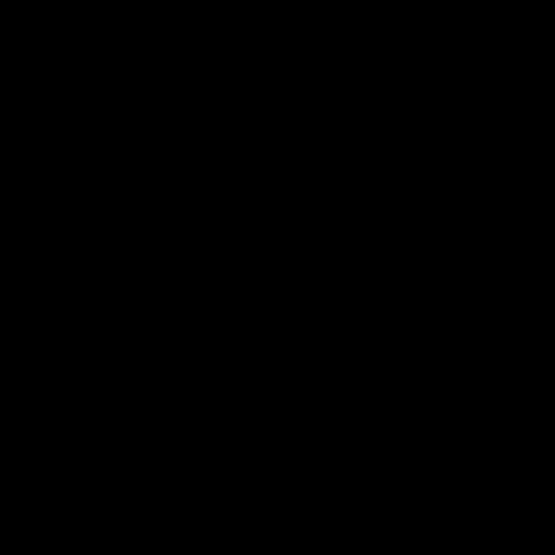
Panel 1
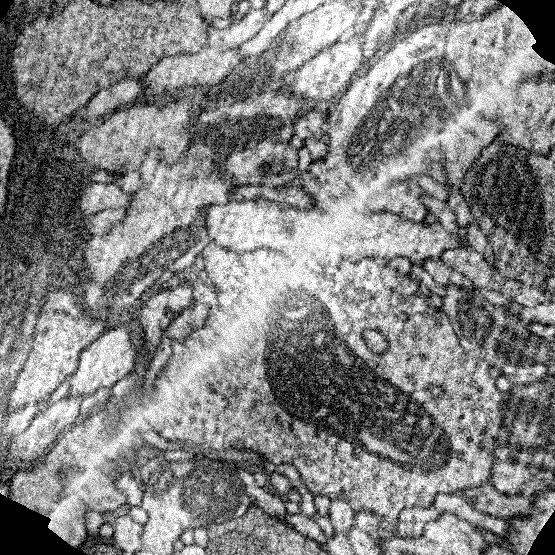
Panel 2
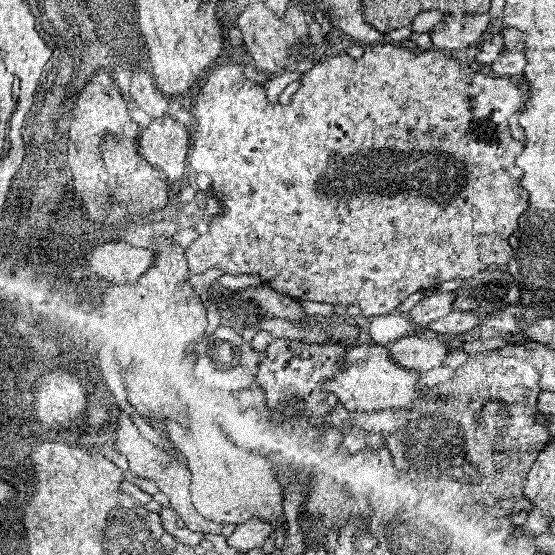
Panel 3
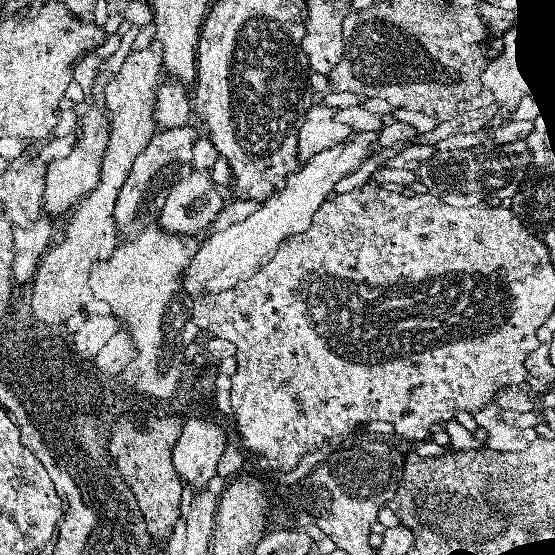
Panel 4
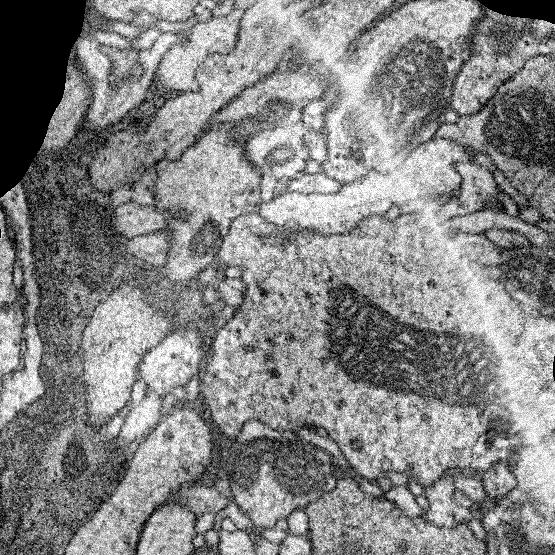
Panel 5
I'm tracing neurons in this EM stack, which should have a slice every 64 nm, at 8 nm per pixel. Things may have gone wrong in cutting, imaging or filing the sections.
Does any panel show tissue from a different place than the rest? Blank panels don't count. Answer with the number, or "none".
none

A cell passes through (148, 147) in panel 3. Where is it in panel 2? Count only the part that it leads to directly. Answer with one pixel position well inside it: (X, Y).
(108, 358)

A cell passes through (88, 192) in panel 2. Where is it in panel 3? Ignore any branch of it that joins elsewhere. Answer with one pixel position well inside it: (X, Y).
(124, 263)

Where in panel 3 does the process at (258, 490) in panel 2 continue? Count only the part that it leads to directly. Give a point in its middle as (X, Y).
(401, 35)

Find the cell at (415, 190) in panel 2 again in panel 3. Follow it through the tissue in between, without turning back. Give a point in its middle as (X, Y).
(370, 383)

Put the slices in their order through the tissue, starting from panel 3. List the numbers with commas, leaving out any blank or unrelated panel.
3, 5, 4, 2

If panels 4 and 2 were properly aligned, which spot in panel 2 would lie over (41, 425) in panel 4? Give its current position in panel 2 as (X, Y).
(16, 227)

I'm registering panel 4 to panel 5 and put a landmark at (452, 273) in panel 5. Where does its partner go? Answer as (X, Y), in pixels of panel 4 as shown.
(406, 226)

